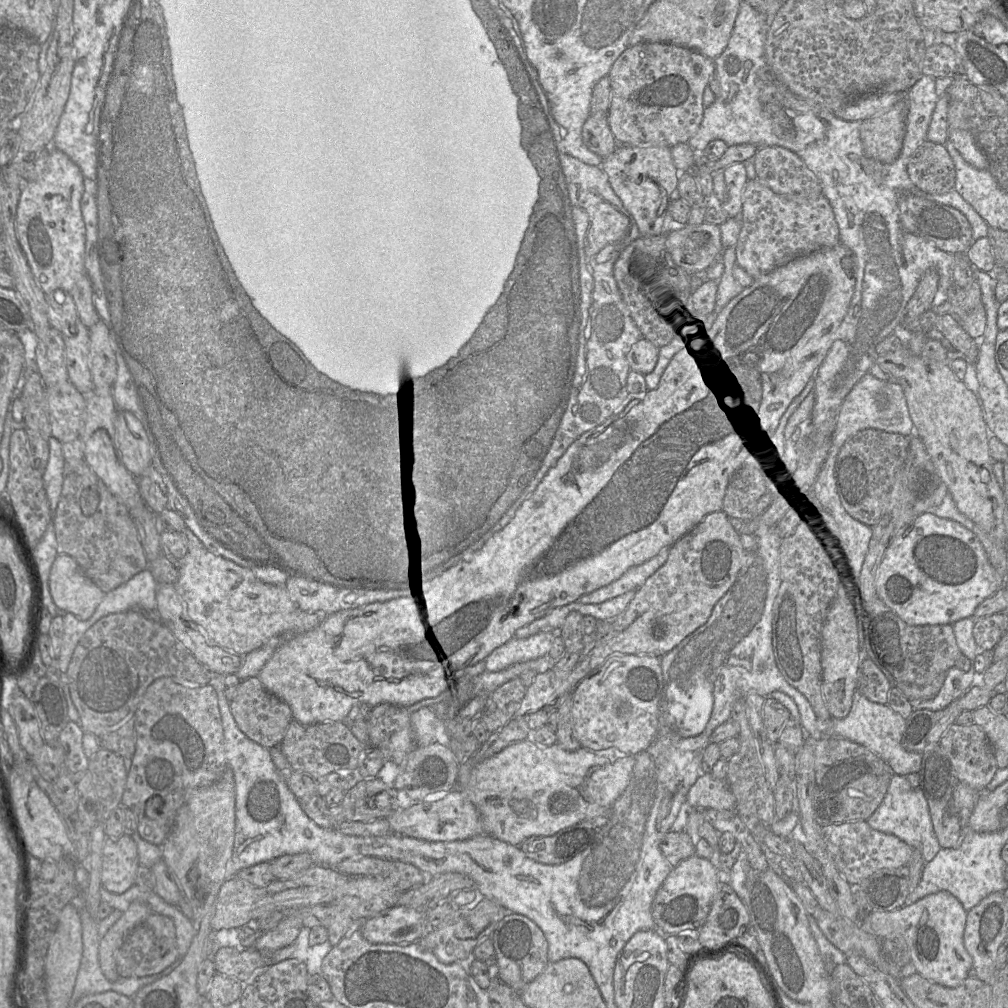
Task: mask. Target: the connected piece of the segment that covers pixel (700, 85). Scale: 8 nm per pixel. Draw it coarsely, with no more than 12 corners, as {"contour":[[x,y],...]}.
{"contour":[[629,46],[608,74],[618,145],[673,147],[703,119],[714,59]]}

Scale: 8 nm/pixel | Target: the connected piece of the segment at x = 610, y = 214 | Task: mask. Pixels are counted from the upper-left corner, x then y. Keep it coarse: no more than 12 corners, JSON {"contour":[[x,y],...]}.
{"contour":[[563,153],[578,250],[594,279],[586,375],[527,497],[577,438],[632,398],[642,339],[613,275],[640,236],[600,166]]}

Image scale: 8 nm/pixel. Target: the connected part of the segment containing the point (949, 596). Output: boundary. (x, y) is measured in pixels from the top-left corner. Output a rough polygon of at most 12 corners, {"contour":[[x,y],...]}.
{"contour":[[918,515],[878,568],[907,624],[953,625],[1004,586],[957,521]]}

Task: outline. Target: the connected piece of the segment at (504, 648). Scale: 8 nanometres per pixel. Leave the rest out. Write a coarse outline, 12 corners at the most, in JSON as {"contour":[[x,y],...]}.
{"contour":[[556,635],[512,638],[484,659],[500,671],[548,655]]}

